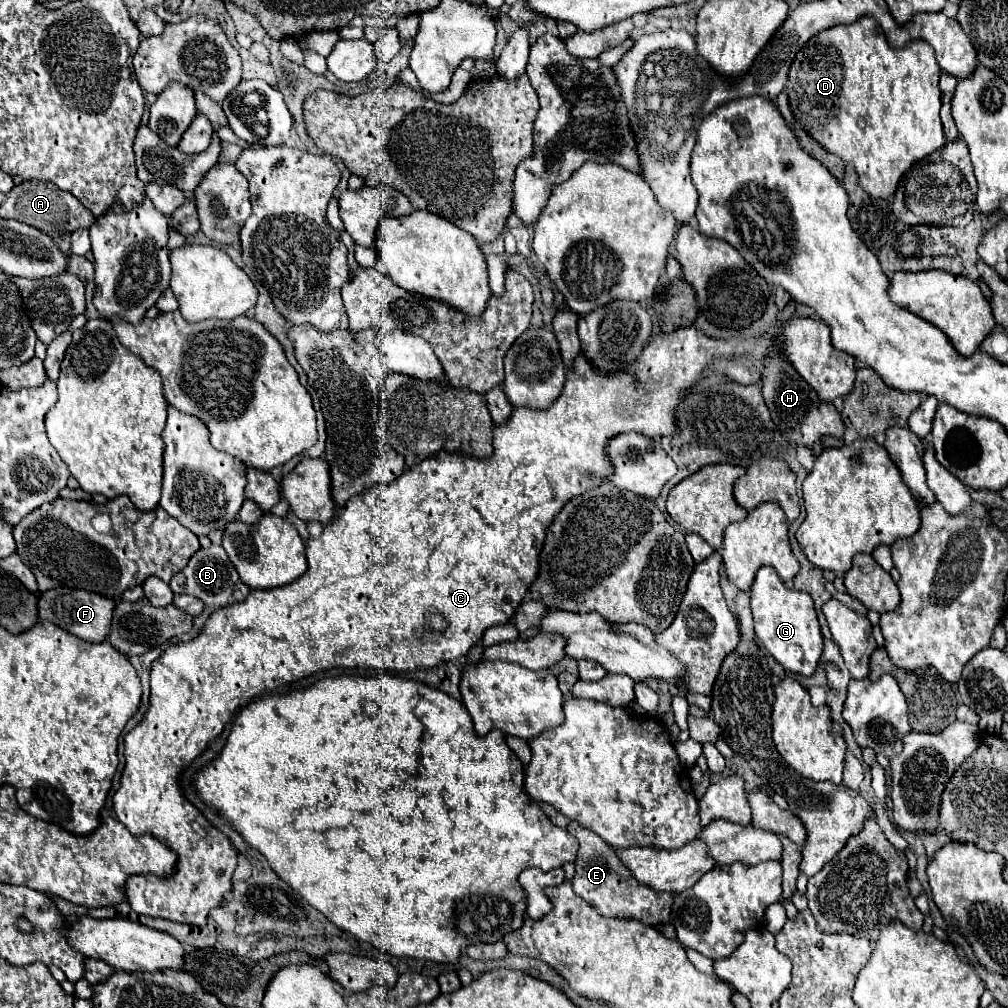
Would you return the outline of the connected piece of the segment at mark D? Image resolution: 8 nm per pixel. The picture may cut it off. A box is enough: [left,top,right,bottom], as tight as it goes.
[786,17,946,199]

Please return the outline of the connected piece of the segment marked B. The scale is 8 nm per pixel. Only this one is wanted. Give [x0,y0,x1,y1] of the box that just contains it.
[170,545,238,611]

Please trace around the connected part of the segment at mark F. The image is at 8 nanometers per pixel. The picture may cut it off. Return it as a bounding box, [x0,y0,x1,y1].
[38,587,114,643]

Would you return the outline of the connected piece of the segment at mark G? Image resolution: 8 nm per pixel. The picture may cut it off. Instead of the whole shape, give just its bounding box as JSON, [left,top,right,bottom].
[750,565,822,675]

